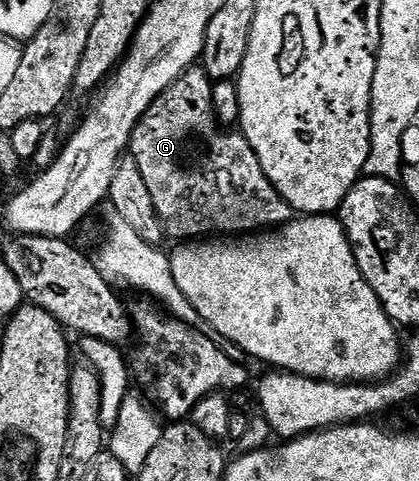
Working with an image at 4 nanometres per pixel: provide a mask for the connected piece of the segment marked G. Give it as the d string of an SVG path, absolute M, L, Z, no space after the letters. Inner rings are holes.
M193 67L183 73L167 91L148 108L146 115L134 127L130 156L137 161L141 173L142 189L152 200L152 209L160 225L175 240L187 243L193 239L208 239L213 235L247 235L287 225L293 220L294 210L282 199L282 195L266 179L260 170L258 155L243 135L236 141L236 186L228 193L224 182L224 145L220 142L218 118L212 107L213 82L203 68Z

